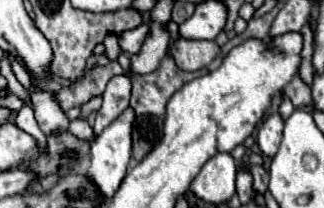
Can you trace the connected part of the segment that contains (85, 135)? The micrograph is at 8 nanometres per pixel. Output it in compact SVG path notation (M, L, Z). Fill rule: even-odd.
M78 117L78 119L74 119L74 121L70 123L70 133L74 133L78 139L86 139L86 141L92 141L92 139L94 139L92 127L90 127L88 121L84 121L82 117Z

